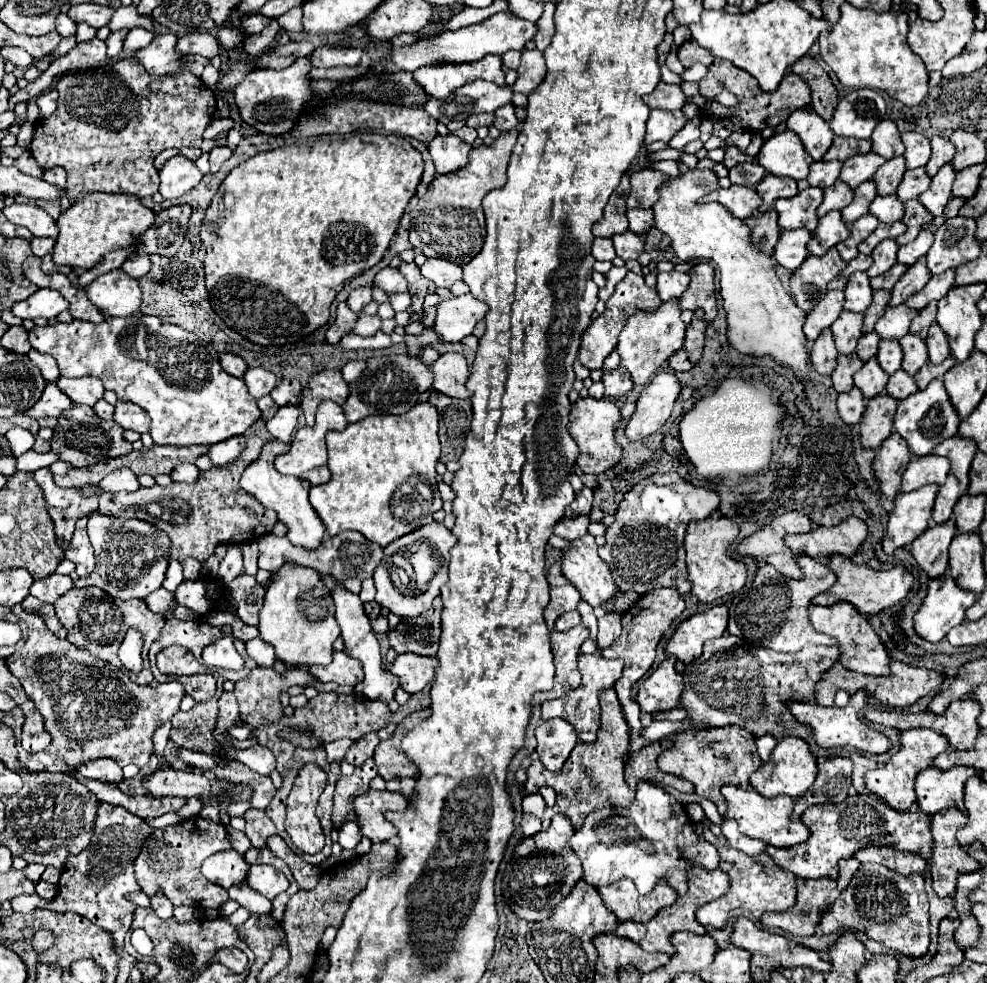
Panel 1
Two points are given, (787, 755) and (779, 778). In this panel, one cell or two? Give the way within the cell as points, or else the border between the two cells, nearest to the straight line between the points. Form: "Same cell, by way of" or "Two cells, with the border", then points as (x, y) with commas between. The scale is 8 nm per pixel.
Same cell, by way of (787, 768)

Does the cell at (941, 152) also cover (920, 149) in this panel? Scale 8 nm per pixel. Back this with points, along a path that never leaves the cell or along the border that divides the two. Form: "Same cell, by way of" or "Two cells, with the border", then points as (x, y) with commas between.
Two cells, with the border (926, 167), (926, 164), (928, 164), (928, 162), (930, 161), (930, 156), (932, 153), (931, 139)

